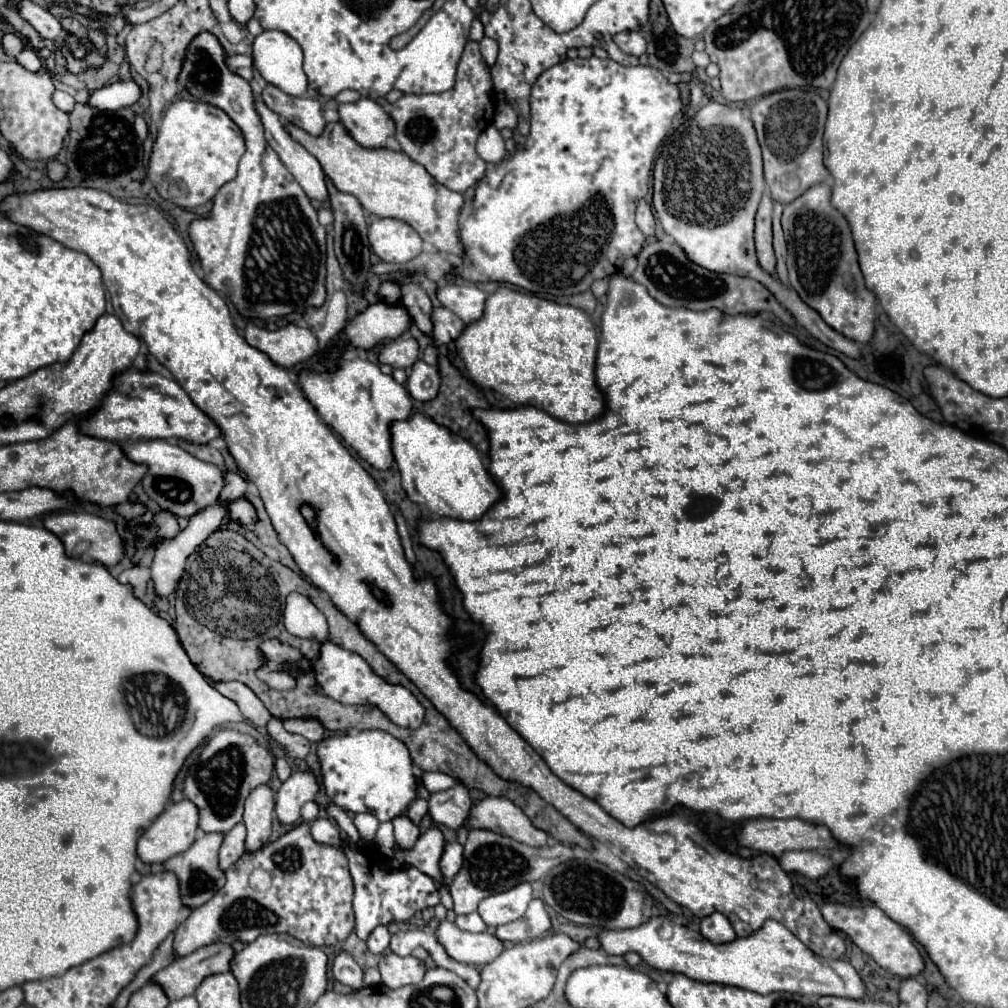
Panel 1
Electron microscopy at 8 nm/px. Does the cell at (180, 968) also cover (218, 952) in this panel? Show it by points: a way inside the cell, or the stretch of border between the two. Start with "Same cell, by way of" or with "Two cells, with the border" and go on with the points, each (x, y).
Same cell, by way of (192, 960)

